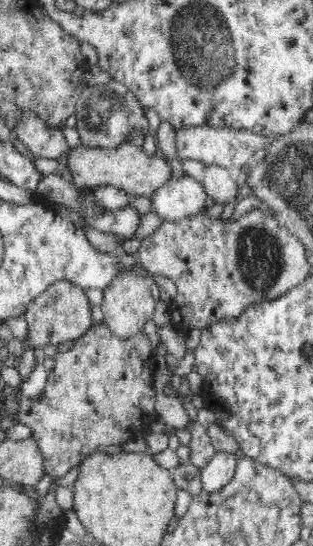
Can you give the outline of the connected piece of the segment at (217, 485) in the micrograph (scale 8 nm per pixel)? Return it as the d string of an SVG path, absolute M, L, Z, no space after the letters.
M225 451L215 452L214 457L208 461L208 465L201 469L203 491L216 493L224 485L228 485L230 479L234 477L239 455L239 453Z

